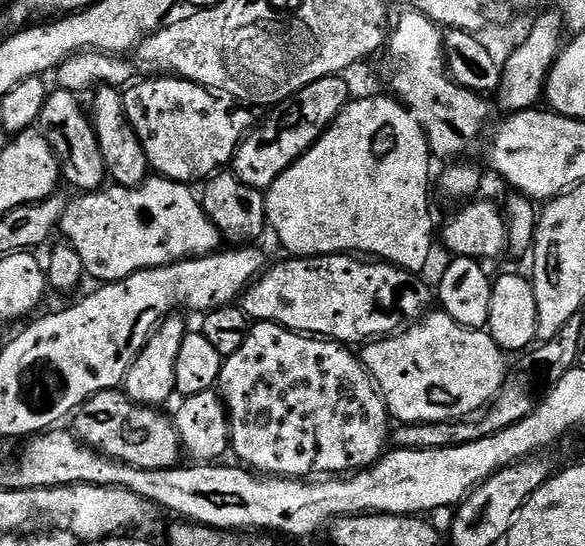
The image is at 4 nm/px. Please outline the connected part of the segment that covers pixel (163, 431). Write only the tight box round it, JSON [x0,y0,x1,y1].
[73,389,185,469]

